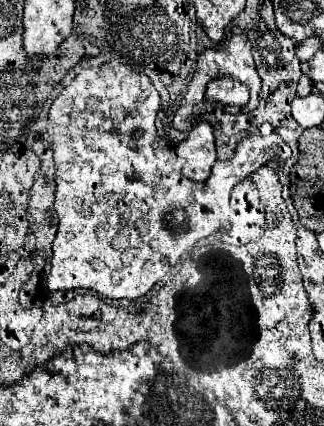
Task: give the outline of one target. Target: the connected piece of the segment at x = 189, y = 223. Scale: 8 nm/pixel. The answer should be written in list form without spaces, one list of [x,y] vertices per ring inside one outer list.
[[[103,63],[83,69],[53,101],[47,131],[55,159],[55,211],[59,225],[53,241],[51,273],[47,277],[49,291],[83,287],[107,299],[143,297],[169,273],[185,251],[223,227],[229,217],[231,189],[241,179],[273,159],[287,161],[291,157],[289,145],[279,135],[251,135],[237,145],[231,159],[213,165],[211,177],[205,183],[195,183],[181,173],[175,149],[157,135],[157,109],[159,93],[149,77],[123,63]]]

